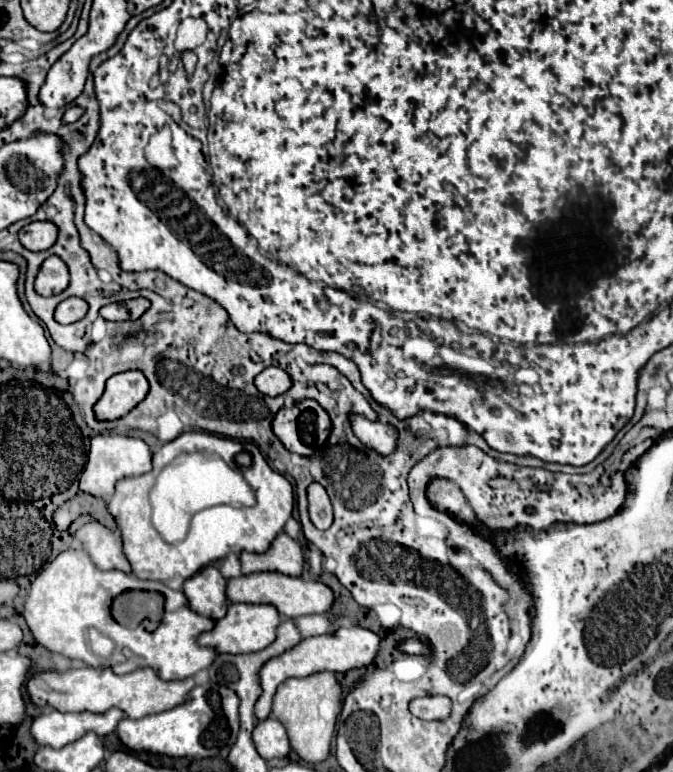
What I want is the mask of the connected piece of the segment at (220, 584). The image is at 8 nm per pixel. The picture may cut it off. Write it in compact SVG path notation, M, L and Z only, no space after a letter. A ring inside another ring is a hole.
M207 565L183 583L183 593L187 595L189 607L195 613L217 621L227 611L225 587L227 587L227 579L219 573L219 569Z

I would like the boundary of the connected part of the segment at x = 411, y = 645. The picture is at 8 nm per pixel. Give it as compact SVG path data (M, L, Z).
M407 639L405 643L401 643L399 649L409 655L425 655L427 653L427 647L419 639Z

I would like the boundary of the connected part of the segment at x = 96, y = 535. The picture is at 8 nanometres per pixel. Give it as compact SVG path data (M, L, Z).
M91 521L87 525L83 525L77 533L75 539L81 543L81 547L89 553L91 561L99 567L99 569L117 569L123 573L131 573L131 565L127 561L127 557L123 555L121 549L121 537L113 531L109 531L107 527L103 527L97 521Z

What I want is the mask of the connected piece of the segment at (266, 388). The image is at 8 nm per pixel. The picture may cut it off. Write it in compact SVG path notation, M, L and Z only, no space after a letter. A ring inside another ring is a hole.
M267 367L255 377L255 387L269 397L277 397L291 387L289 375L279 367Z

